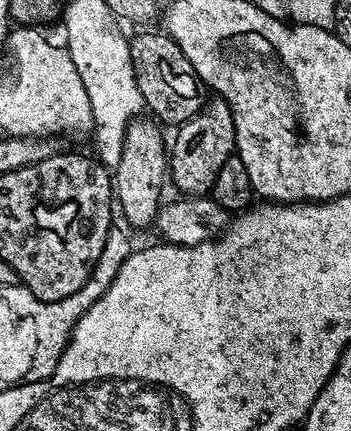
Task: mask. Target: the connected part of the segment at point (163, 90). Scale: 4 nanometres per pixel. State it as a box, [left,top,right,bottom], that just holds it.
[130,31,207,127]

